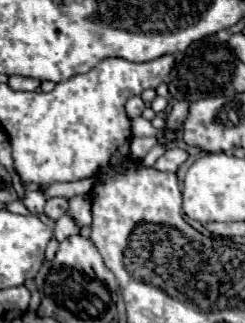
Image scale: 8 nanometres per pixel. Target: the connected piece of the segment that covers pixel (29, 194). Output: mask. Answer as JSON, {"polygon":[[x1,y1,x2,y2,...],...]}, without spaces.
{"polygon":[[26,191,24,197,22,197,22,201,24,201,24,205,28,207,30,213,42,213,46,197,40,191]]}

